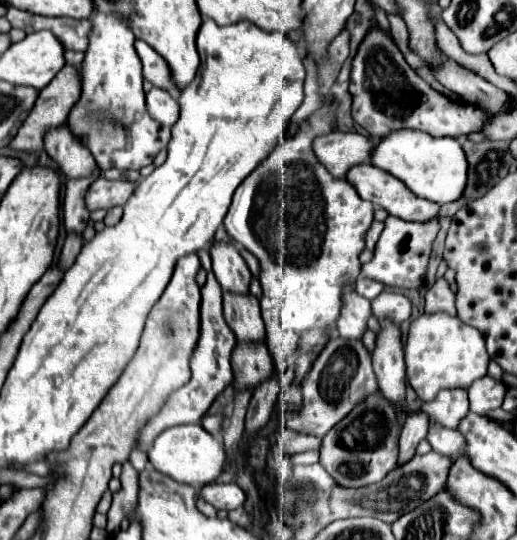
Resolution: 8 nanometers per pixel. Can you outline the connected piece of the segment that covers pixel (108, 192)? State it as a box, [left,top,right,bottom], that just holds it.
[86,177,138,211]

